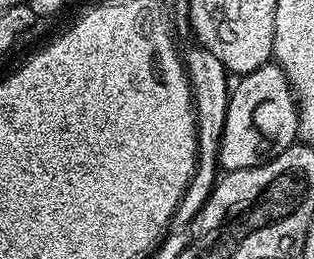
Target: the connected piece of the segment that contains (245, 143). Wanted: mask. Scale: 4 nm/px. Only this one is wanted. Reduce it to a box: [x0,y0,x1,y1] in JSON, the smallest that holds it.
[221,64,298,171]

